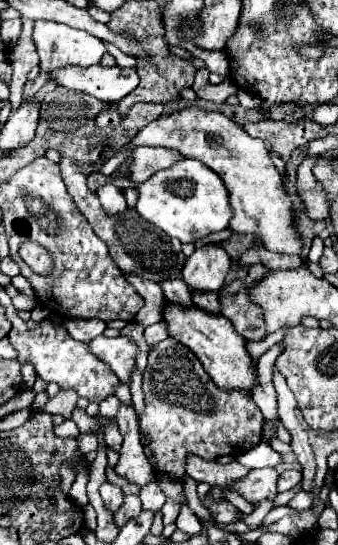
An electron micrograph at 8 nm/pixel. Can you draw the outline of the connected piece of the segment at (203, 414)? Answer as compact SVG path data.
M167 338L149 350L149 364L143 374L145 412L139 416L139 430L149 436L155 468L175 480L185 474L185 456L197 454L205 460L245 452L263 438L263 414L249 394L221 390L203 370L195 354L181 342Z

